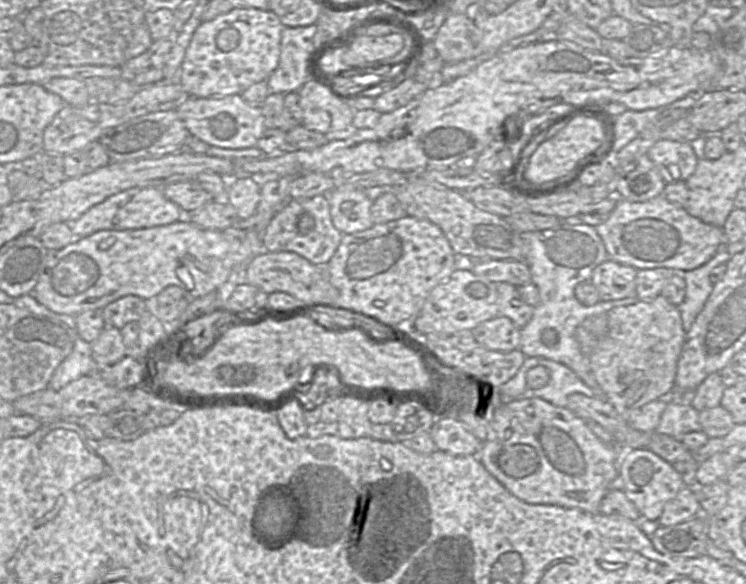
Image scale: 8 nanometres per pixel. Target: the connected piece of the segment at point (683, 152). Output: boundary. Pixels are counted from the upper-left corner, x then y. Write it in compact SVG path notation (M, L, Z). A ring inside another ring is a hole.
M666 139L658 140L647 152L666 184L686 181L695 171L698 158L689 142ZM675 164L680 170L680 177L674 179L668 166Z

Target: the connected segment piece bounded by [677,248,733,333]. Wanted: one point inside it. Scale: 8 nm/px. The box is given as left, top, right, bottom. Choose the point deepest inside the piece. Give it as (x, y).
(698, 286)

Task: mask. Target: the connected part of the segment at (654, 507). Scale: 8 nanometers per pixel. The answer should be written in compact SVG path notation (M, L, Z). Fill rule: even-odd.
M648 448L626 449L619 463L619 486L636 506L641 520L657 521L665 505L674 499L684 486L681 475L667 461Z

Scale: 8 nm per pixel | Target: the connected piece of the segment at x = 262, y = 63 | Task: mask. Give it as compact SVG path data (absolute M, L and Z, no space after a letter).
M233 8L226 14L202 22L194 32L181 65L180 84L185 94L197 98L241 95L251 85L267 80L279 63L284 27L275 13L257 8Z

